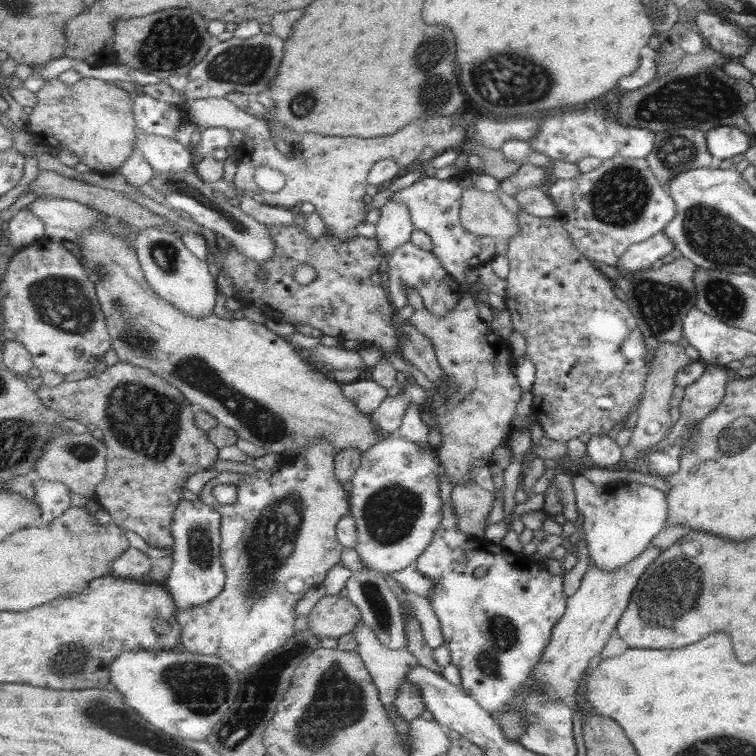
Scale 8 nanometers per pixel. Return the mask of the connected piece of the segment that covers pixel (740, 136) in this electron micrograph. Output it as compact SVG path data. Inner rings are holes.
M717 127L705 133L708 151L714 159L732 159L750 148L750 134L735 127Z

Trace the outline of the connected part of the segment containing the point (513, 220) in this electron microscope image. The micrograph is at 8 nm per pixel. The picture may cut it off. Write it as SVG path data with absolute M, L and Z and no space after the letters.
M467 188L462 200L461 219L472 234L507 241L519 231L517 215L513 215L494 193Z

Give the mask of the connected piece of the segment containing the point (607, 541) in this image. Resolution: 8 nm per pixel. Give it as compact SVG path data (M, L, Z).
M577 470L572 474L576 506L578 514L582 516L582 536L585 536L589 550L589 565L595 564L605 572L622 568L642 554L650 546L654 536L665 527L668 509L665 506L665 495L660 489L635 481L613 481L605 486L596 486Z

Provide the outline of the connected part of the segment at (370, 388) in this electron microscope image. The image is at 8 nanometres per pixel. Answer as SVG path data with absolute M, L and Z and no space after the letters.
M367 377L344 384L344 394L367 415L373 415L390 397L390 390L373 378Z

